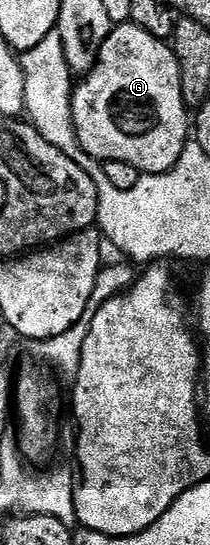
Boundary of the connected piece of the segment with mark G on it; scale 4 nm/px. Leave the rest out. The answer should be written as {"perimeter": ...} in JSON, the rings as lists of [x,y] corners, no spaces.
{"perimeter":[[[134,23],[112,28],[106,41],[98,46],[95,64],[80,81],[83,82],[80,85],[78,82],[74,86],[71,95],[72,119],[75,123],[76,137],[79,140],[80,147],[91,157],[98,158],[100,162],[120,160],[121,163],[132,164],[133,167],[139,169],[140,174],[169,172],[181,159],[183,145],[189,140],[189,113],[187,117],[187,109],[183,106],[185,90],[181,79],[181,71],[179,70],[179,61],[175,58],[174,48],[170,44],[164,43],[160,38],[154,37],[152,33],[147,33]]]}

